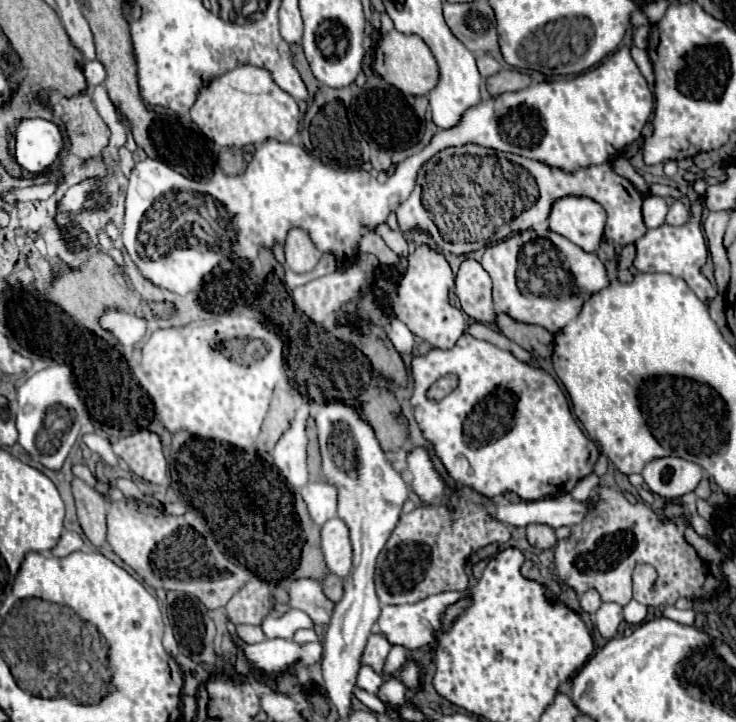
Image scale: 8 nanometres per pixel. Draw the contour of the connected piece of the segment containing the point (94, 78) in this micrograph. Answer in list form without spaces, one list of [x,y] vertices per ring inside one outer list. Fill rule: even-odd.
[[[92,60],[92,62],[86,62],[84,64],[84,72],[86,72],[86,80],[90,86],[100,86],[106,78],[106,70],[104,70],[104,64],[98,62],[98,60]]]

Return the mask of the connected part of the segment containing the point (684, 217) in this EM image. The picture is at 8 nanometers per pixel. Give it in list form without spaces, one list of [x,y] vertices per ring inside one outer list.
[[[676,200],[676,202],[670,206],[670,210],[668,210],[666,222],[672,224],[672,226],[682,226],[682,224],[688,222],[688,218],[690,218],[688,206],[686,206],[682,200]]]

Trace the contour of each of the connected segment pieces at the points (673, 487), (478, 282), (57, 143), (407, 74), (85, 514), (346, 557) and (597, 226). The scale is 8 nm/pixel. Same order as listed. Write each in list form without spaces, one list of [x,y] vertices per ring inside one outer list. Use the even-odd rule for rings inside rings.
[[[666,456],[646,464],[642,476],[654,494],[666,500],[678,500],[682,494],[688,494],[698,486],[704,472],[690,460]]]
[[[466,258],[456,274],[456,296],[462,310],[476,322],[494,324],[496,310],[492,302],[492,280],[480,262]]]
[[[22,118],[16,124],[14,158],[18,166],[32,176],[46,174],[64,150],[64,138],[58,124],[42,118]]]
[[[390,30],[380,38],[378,50],[374,52],[374,72],[378,72],[388,84],[410,96],[426,96],[438,84],[438,62],[432,56],[430,48],[416,34],[402,34]]]
[[[72,478],[72,494],[76,502],[78,522],[86,538],[100,548],[106,542],[106,502],[104,498],[80,478]]]
[[[332,518],[322,526],[322,550],[328,572],[346,578],[352,566],[352,544],[344,520]]]
[[[590,198],[558,200],[550,212],[550,228],[586,252],[596,252],[606,224],[604,208]]]

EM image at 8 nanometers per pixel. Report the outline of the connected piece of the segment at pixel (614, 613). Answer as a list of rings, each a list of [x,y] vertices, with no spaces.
[[[604,602],[598,608],[598,612],[594,614],[594,622],[596,622],[596,628],[600,630],[600,634],[604,638],[616,636],[620,622],[624,622],[624,618],[622,618],[622,606],[614,604],[614,602]]]

